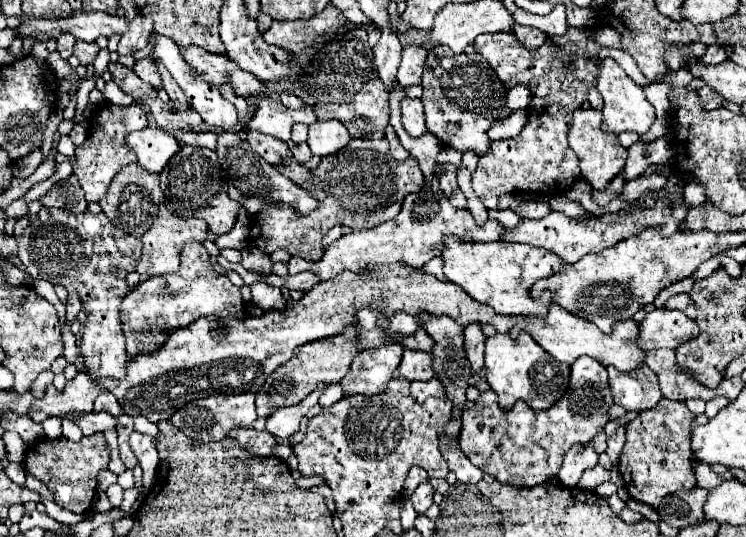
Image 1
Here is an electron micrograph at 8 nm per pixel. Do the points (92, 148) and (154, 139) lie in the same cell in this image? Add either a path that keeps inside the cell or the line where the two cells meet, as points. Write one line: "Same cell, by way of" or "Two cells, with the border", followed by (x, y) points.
Two cells, with the border (130, 151), (129, 148), (126, 146), (125, 137), (130, 132), (143, 130), (145, 127), (147, 127)

